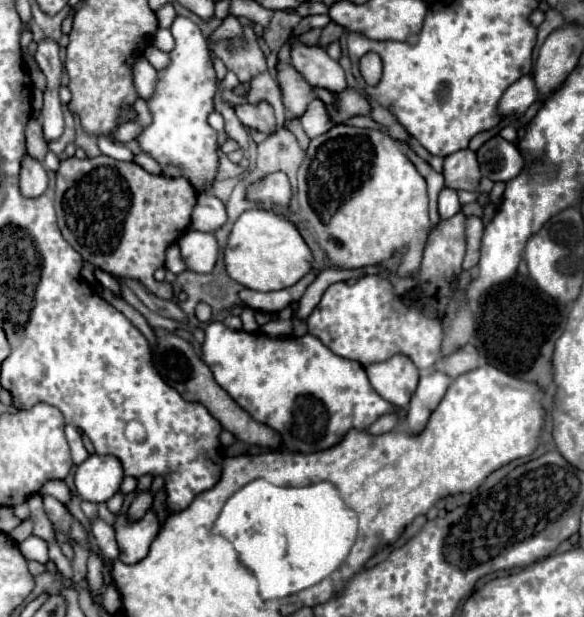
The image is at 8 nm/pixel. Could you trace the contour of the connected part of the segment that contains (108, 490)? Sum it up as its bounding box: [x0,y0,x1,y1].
[75,455,123,503]

